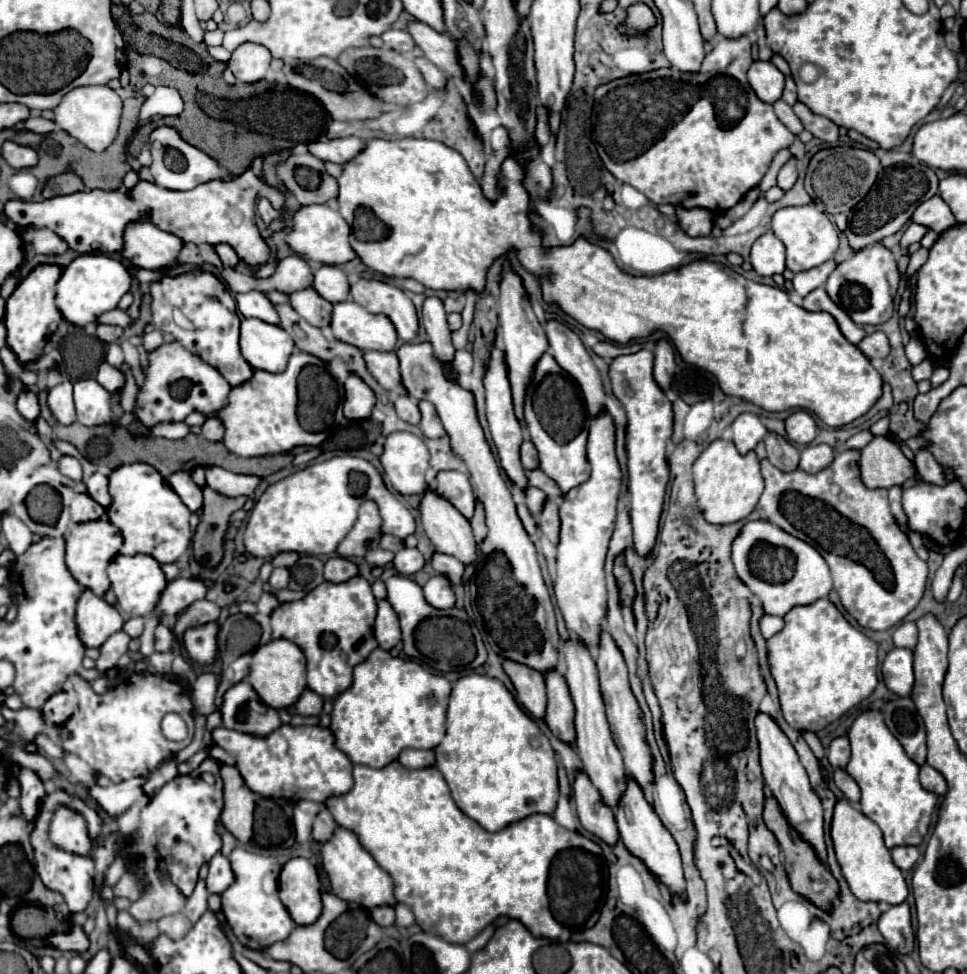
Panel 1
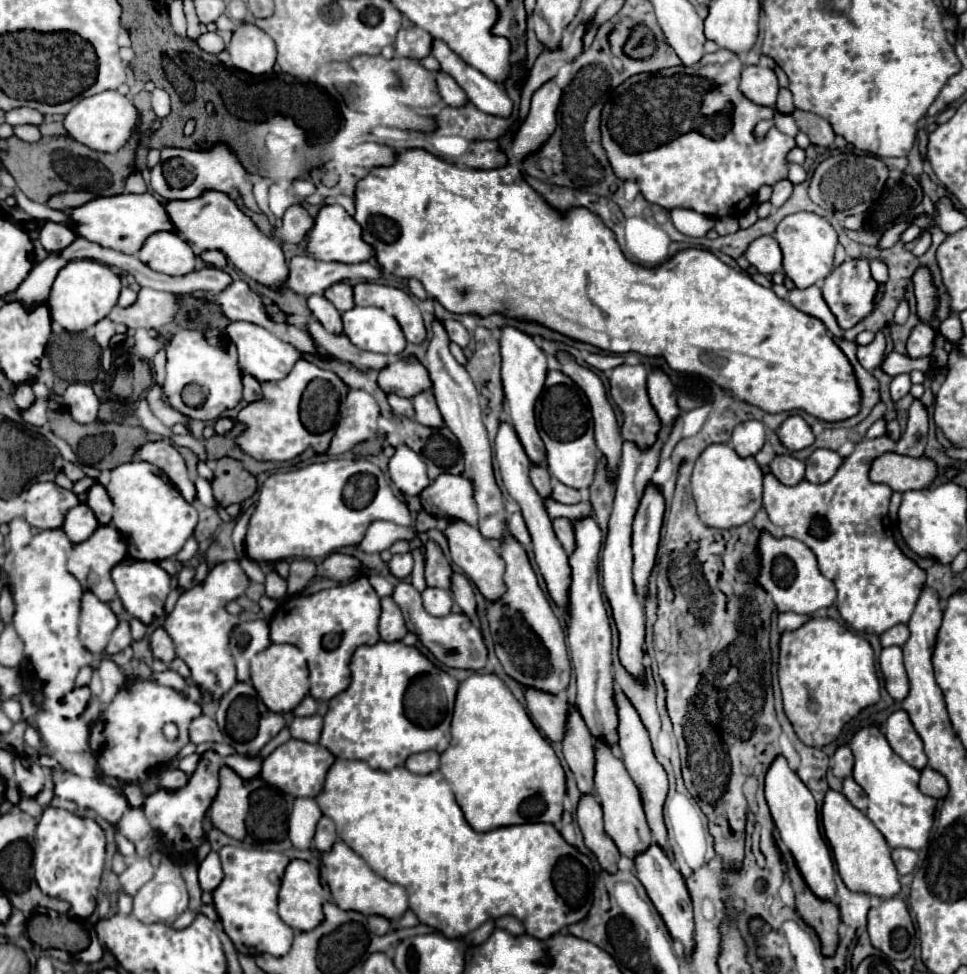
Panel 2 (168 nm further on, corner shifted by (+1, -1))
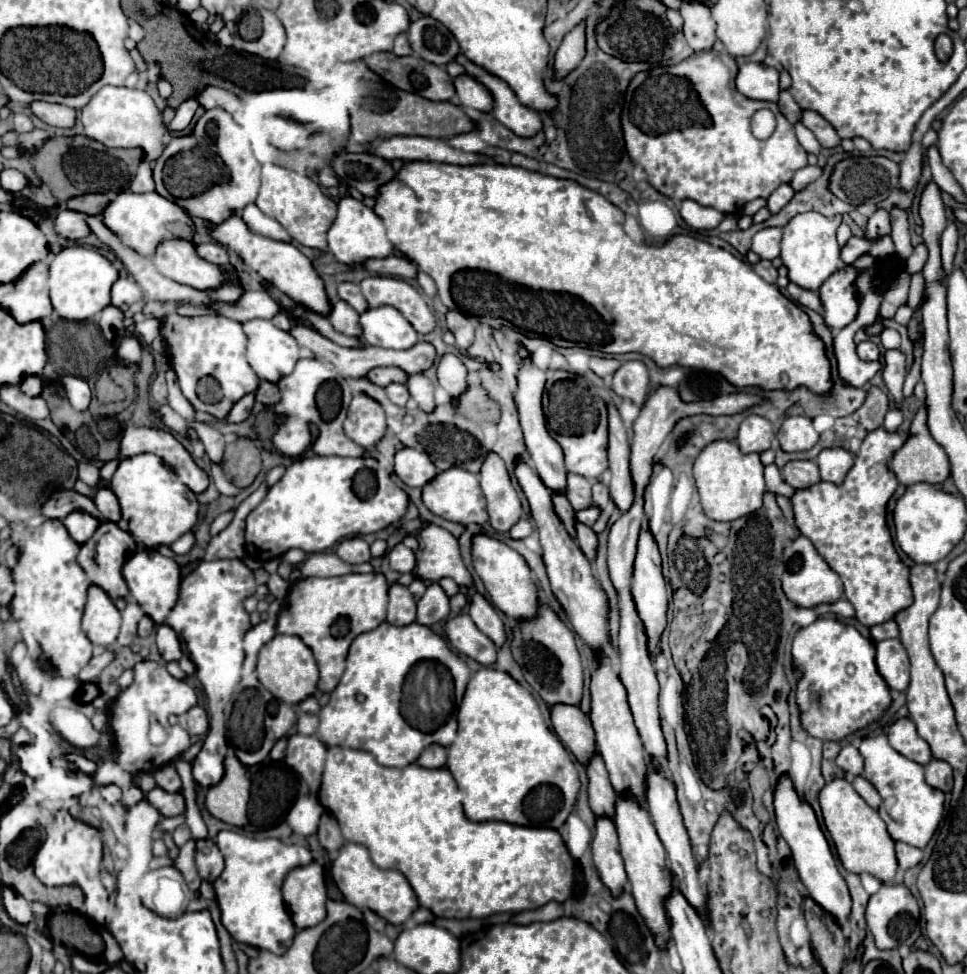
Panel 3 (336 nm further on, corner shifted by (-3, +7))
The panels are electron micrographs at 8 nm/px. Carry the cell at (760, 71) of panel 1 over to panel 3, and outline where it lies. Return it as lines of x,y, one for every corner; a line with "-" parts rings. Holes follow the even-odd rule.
745,62
739,66
735,86
739,94
751,100
769,100
777,102
779,96
779,72
765,64

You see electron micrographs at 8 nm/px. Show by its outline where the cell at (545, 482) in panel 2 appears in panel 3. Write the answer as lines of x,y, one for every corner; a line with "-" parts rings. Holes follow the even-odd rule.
553,494
553,506
555,506
555,512
557,512
559,520
567,528
569,536
577,538
577,534
575,534
575,510
571,508
569,500
563,494

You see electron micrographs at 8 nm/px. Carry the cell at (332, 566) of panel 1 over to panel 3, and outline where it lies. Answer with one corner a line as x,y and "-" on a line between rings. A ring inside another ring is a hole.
349,538
343,540
337,548
337,556
349,564
361,564
361,562
369,562
371,560
371,552
369,552
369,544
363,538

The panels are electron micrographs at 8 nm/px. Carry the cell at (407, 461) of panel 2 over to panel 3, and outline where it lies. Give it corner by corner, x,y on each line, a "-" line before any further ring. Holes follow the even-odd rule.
403,448
395,454
395,474
403,484
421,488
437,474
437,468
429,456
425,456
425,452

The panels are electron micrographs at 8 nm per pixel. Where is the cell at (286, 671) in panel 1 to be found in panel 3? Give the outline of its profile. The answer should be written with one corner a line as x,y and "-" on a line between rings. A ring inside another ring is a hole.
275,634
275,638
269,640
259,652
257,678
261,680
261,684
265,684
265,688
269,688
269,692
273,692
273,696
277,696
277,700
283,700
287,704
299,704
315,694
319,670
313,660
313,654
299,636

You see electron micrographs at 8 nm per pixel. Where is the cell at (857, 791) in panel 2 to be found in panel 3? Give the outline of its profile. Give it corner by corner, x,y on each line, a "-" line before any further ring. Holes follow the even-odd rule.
857,776
857,778
853,778
853,788
857,790
857,794
859,794
871,808
879,808
881,796
879,796
879,792
875,790
875,786
873,786
871,782
867,782
863,776

